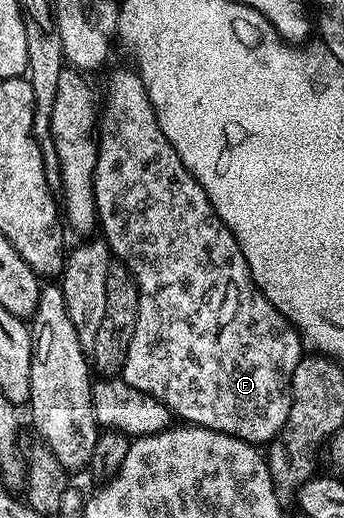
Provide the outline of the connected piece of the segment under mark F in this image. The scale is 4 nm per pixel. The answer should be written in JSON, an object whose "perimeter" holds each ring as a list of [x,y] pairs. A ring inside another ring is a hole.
{"perimeter":[[[131,66],[120,67],[108,79],[108,96],[102,99],[102,110],[98,115],[98,134],[96,141],[96,164],[94,165],[94,201],[96,202],[96,217],[102,238],[108,245],[109,252],[119,262],[128,268],[128,272],[134,277],[136,288],[140,290],[138,297],[138,321],[134,325],[134,337],[128,346],[126,353],[126,365],[122,372],[124,382],[129,383],[134,389],[142,393],[150,393],[162,405],[172,410],[173,416],[180,415],[185,424],[194,427],[205,427],[221,431],[227,435],[238,437],[242,441],[253,445],[268,445],[272,439],[281,434],[290,417],[290,405],[292,404],[292,378],[294,369],[302,357],[302,340],[296,332],[292,322],[285,317],[258,289],[250,269],[246,265],[246,257],[242,257],[242,249],[238,241],[230,233],[230,229],[220,217],[214,217],[215,209],[208,199],[202,199],[202,209],[194,207],[190,203],[190,177],[192,174],[182,165],[178,153],[166,141],[162,129],[158,125],[158,117],[154,113],[154,105],[150,105],[150,97],[146,93],[140,72]]]}

